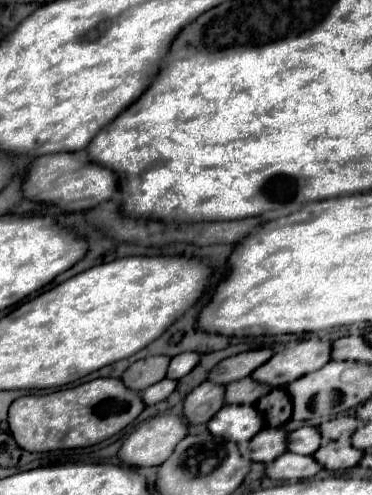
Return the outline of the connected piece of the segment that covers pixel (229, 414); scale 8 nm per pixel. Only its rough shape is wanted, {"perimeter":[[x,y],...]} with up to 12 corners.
{"perimeter":[[224,405],[208,421],[210,433],[250,441],[264,425],[254,405]]}

